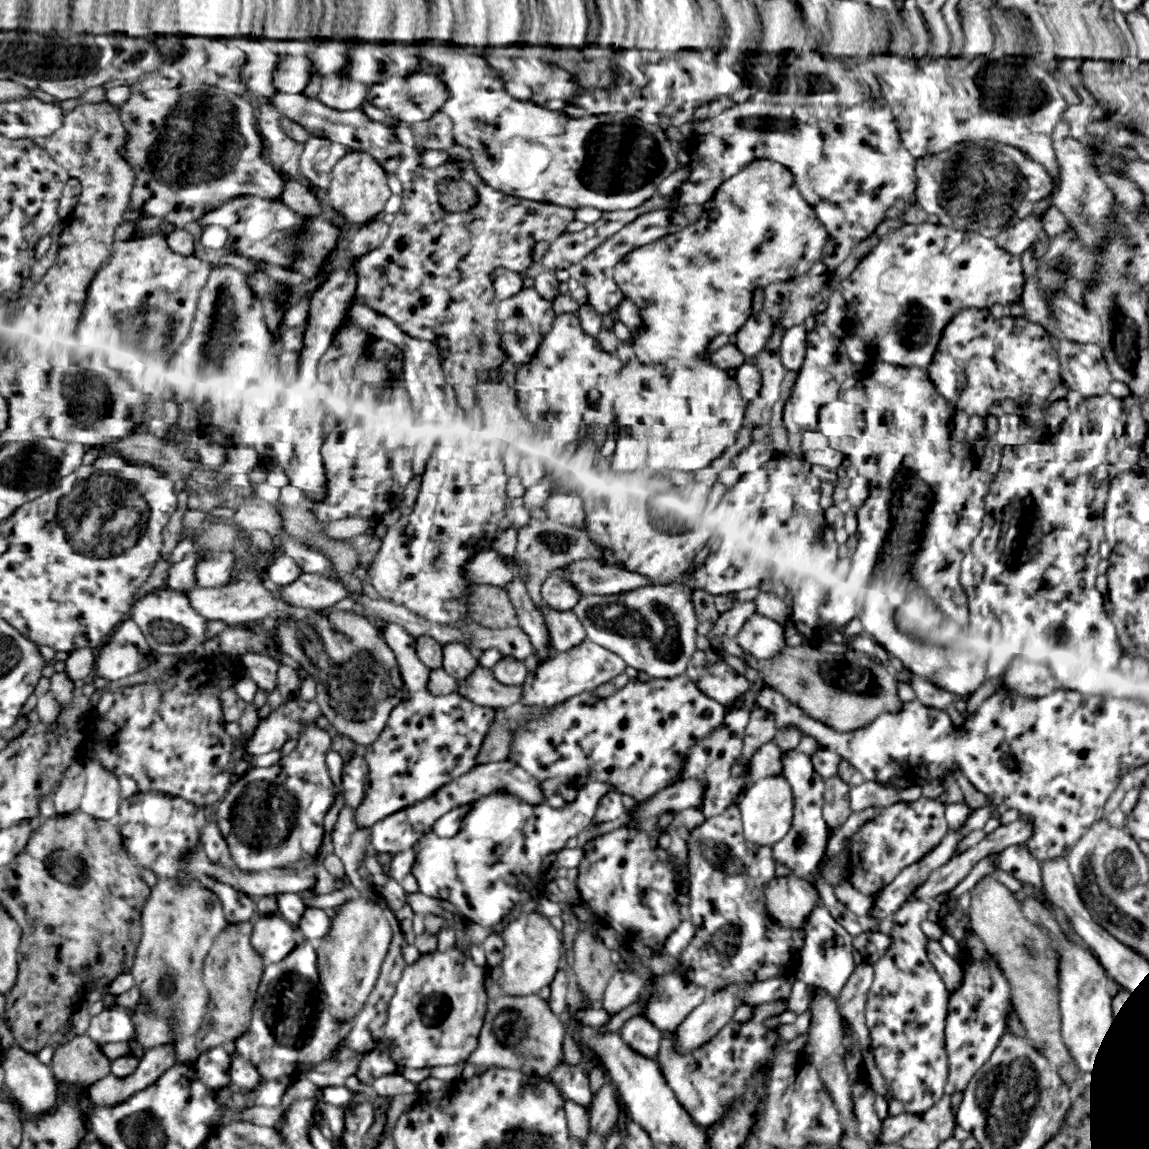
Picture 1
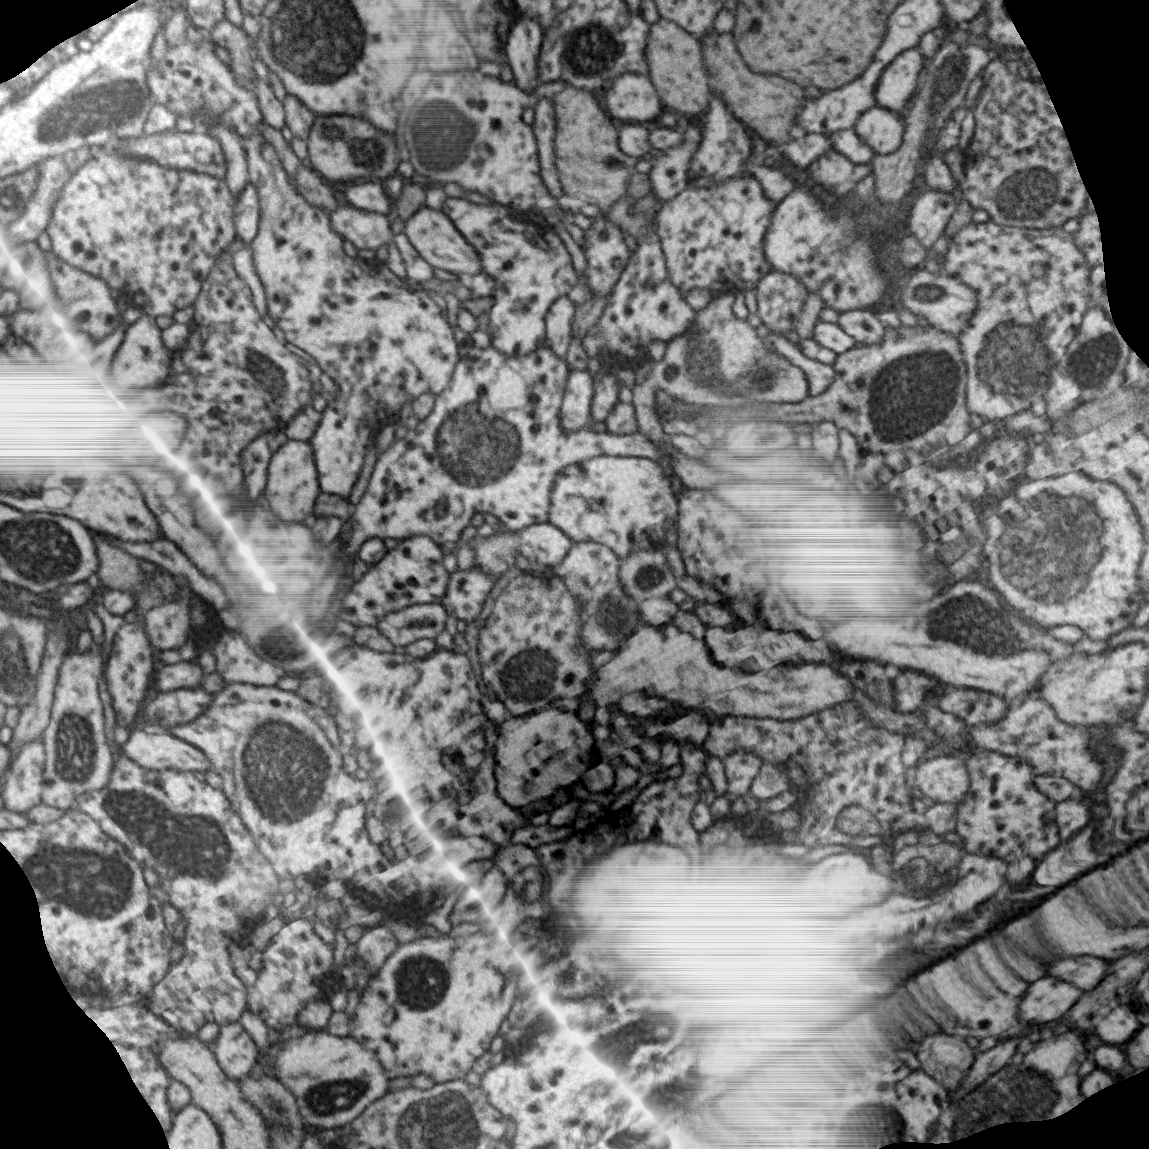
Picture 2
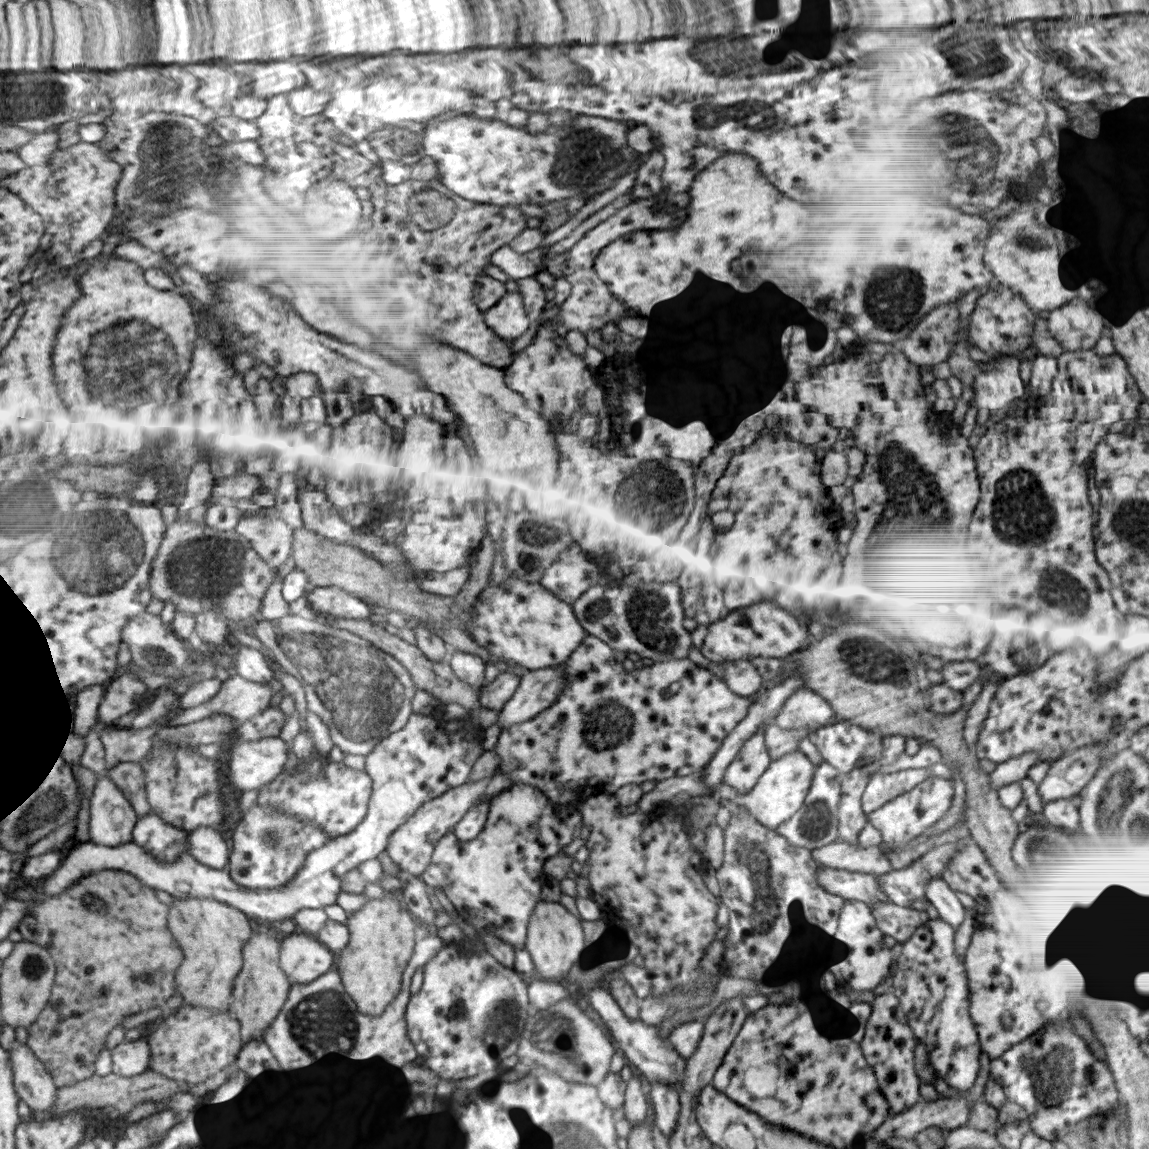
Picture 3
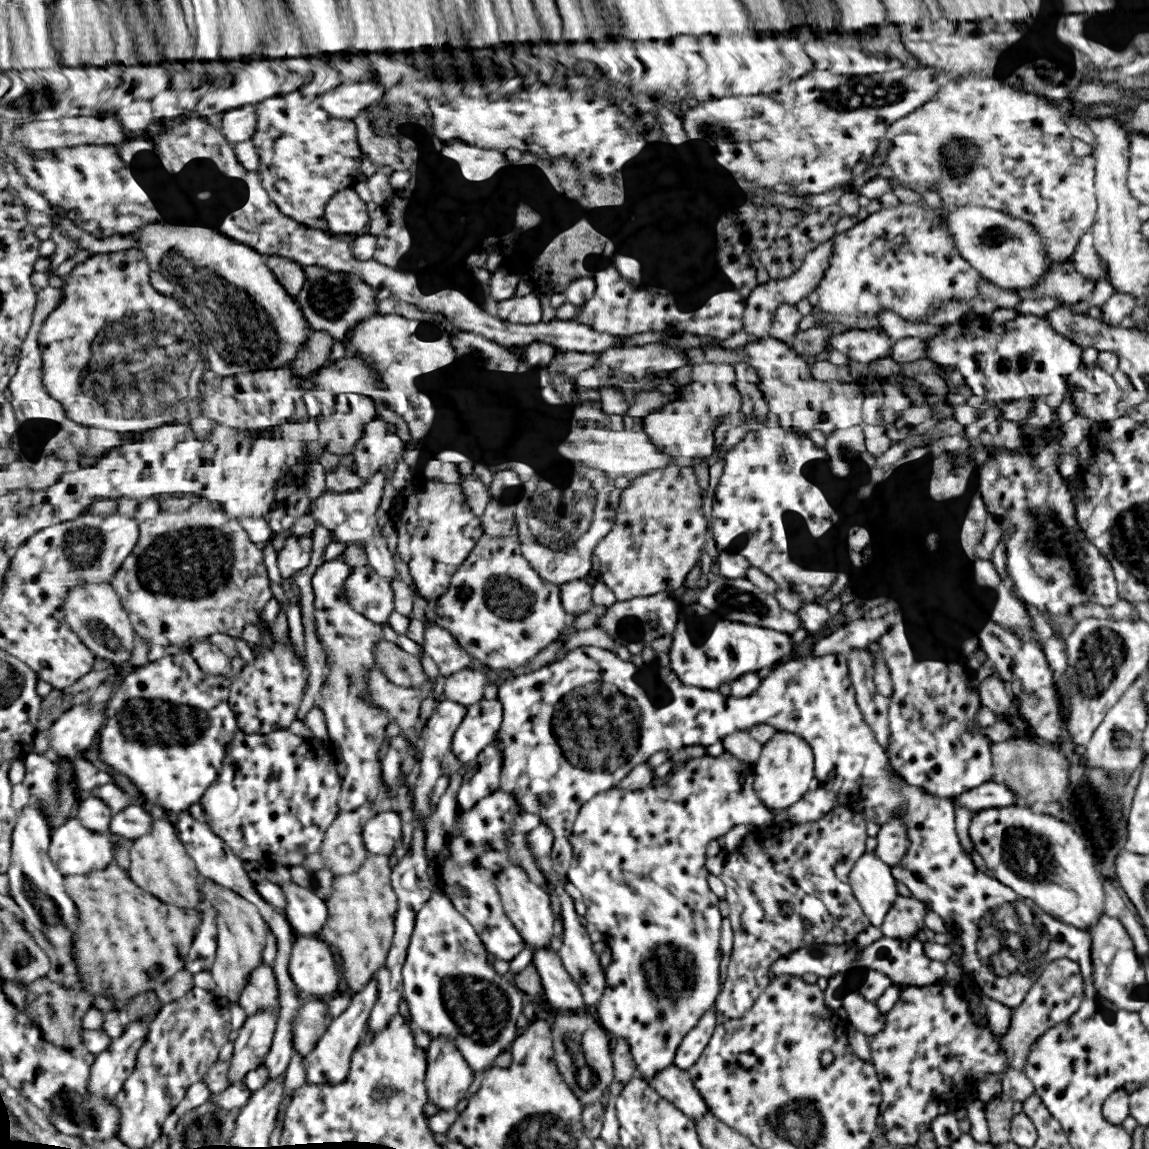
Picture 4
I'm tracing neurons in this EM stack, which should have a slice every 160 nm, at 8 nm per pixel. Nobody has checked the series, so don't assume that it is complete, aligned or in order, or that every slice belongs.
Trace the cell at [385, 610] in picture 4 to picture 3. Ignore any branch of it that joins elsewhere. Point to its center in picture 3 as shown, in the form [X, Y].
[333, 601]

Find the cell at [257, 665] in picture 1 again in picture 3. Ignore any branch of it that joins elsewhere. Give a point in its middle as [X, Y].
[251, 663]

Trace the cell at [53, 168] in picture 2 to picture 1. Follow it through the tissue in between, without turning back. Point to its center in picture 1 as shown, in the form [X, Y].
[916, 1134]

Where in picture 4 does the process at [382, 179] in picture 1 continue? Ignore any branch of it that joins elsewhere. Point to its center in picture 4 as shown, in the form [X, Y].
[349, 213]

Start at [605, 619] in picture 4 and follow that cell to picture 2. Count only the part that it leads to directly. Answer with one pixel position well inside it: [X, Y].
[467, 590]

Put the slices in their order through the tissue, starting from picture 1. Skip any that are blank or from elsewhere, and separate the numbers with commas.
1, 3, 2, 4

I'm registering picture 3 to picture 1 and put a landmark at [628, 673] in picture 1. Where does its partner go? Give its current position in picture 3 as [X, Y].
[635, 668]

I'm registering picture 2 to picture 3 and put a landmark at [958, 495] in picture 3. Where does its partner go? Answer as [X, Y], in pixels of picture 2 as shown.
[269, 836]

